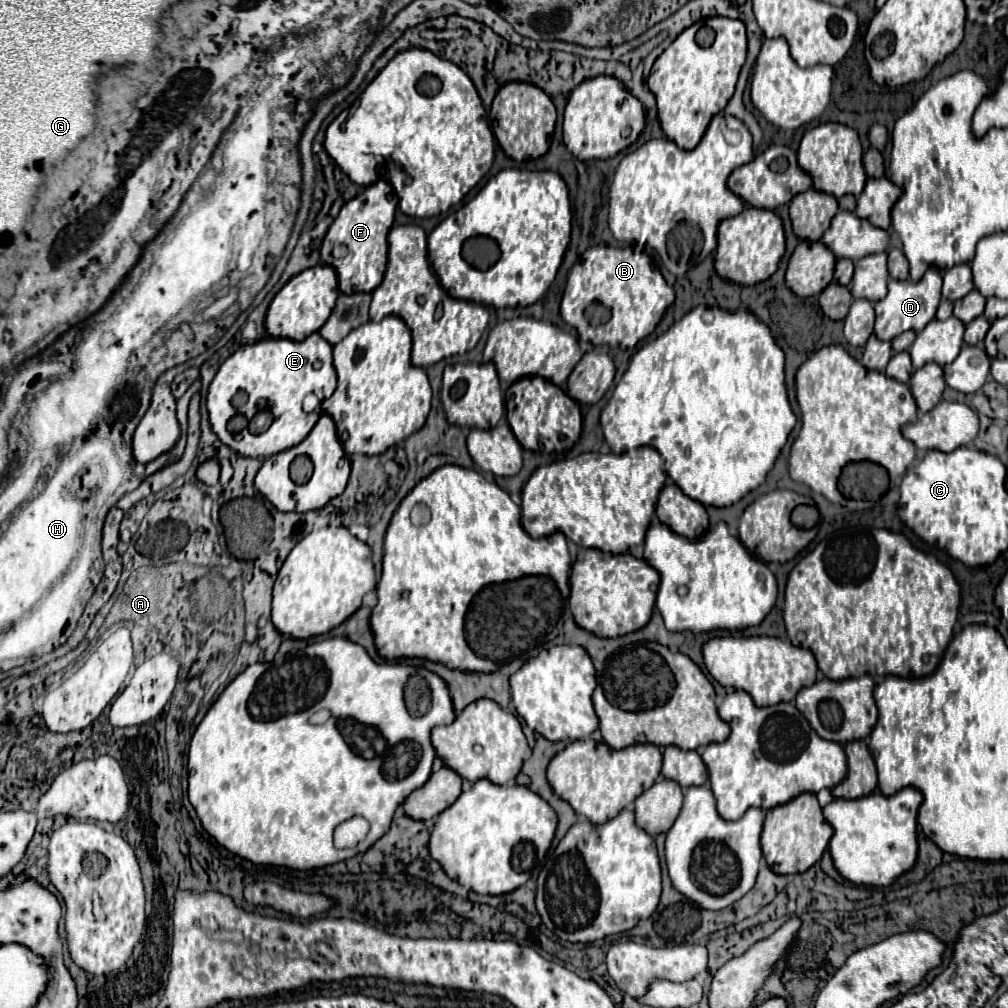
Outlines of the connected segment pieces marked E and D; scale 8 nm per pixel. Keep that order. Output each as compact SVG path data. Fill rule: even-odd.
M313 333L305 341L273 339L273 337L263 339L253 345L245 345L233 355L229 355L225 363L219 367L215 379L211 381L207 395L209 419L217 437L233 451L245 457L271 457L301 443L319 419L319 411L305 413L301 409L305 395L315 393L319 401L323 401L327 393L333 393L337 387L331 349L333 347L321 335ZM239 391L247 391L249 401L267 401L267 407L275 417L267 431L259 435L251 435L249 431L241 431L235 435L227 431L227 421L237 413L237 409L233 407L233 397Z
M929 269L921 277L921 281L917 281L917 283L913 283L909 279L905 279L905 281L891 279L887 297L875 303L875 315L877 315L877 319L875 319L875 335L879 339L891 341L891 339L895 339L897 335L901 335L901 333L905 333L909 329L911 331L921 331L935 317L939 299L941 299L941 275L935 269Z

